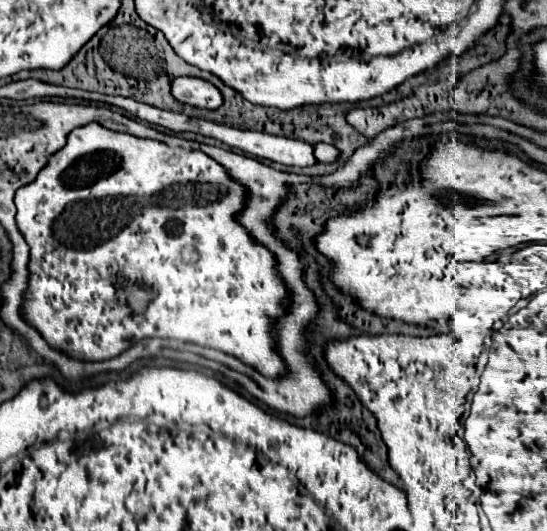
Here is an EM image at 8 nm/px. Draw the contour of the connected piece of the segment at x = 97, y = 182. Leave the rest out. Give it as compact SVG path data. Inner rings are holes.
M86 124L82 128L76 128L74 132L70 132L66 148L50 156L48 166L42 168L42 172L36 176L32 184L20 188L16 196L16 208L18 208L16 222L20 232L26 236L26 242L30 244L30 264L28 264L32 272L30 290L26 294L24 308L22 308L22 312L26 312L26 320L30 320L34 328L38 328L38 332L44 336L44 340L48 340L48 344L54 344L54 348L62 348L62 352L66 352L68 356L78 356L78 360L108 360L110 356L118 356L120 352L130 348L134 340L142 340L142 338L174 338L174 340L210 346L226 354L232 354L244 364L250 364L252 368L262 372L264 376L270 378L282 376L286 368L282 358L278 358L274 352L272 332L274 332L274 320L284 314L284 304L288 302L288 288L278 276L274 256L266 248L256 244L248 236L248 232L236 222L236 212L242 210L242 206L244 206L244 188L234 184L230 176L226 176L224 168L218 166L218 162L208 158L204 152L198 150L184 152L180 148L170 148L158 140L136 138L122 132L118 134L114 130L102 128L100 124ZM116 278L120 278L122 282L140 282L152 286L154 298L146 302L144 314L132 314L124 292L114 288Z

